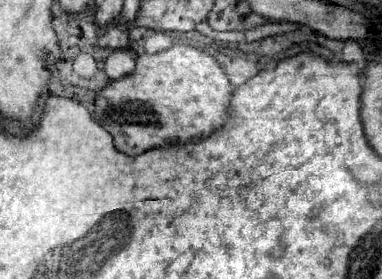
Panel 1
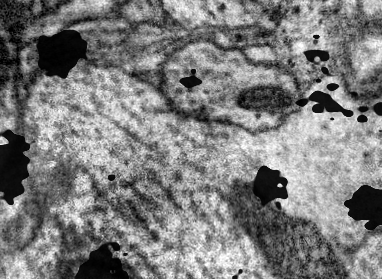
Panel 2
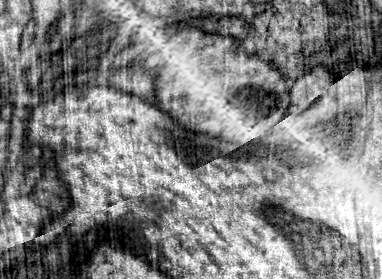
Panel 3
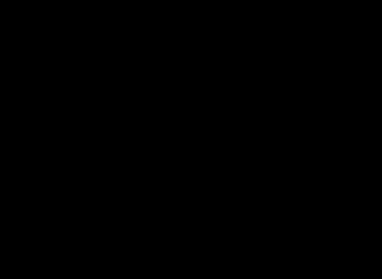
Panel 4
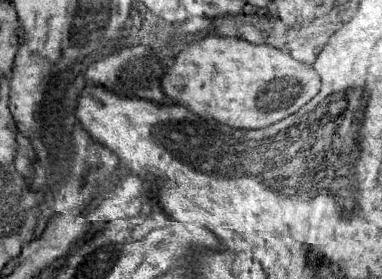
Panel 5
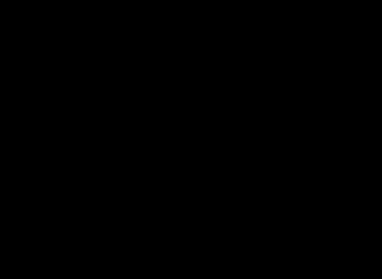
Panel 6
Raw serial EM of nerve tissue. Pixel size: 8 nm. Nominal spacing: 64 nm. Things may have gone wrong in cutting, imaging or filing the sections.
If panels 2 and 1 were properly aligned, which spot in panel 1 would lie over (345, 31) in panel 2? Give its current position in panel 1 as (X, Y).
(37, 56)

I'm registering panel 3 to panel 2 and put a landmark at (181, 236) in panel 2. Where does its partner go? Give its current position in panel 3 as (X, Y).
(202, 230)

